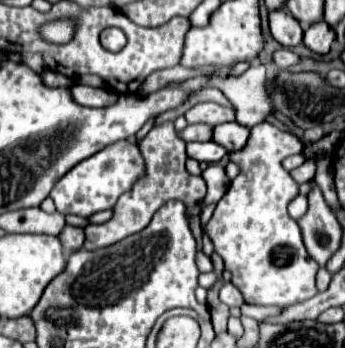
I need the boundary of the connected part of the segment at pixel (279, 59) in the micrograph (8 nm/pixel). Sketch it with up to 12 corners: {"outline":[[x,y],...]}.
{"outline":[[280,48],[274,54],[274,64],[288,70],[300,62],[300,58]]}

